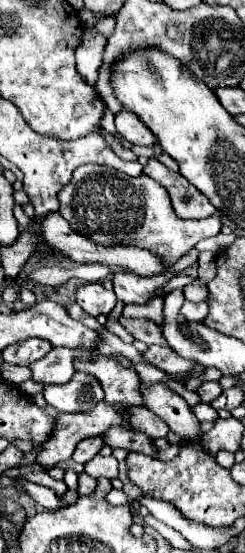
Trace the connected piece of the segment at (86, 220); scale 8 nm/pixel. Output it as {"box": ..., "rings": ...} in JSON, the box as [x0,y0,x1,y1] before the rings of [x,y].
{"box":[59,164,221,268],"rings":[[[87,164],[73,172],[69,184],[59,192],[59,212],[73,230],[101,246],[137,246],[161,258],[171,268],[203,238],[211,238],[221,230],[221,218],[215,212],[201,220],[183,220],[173,208],[169,194],[161,184],[141,174],[131,178],[115,168]]]}

